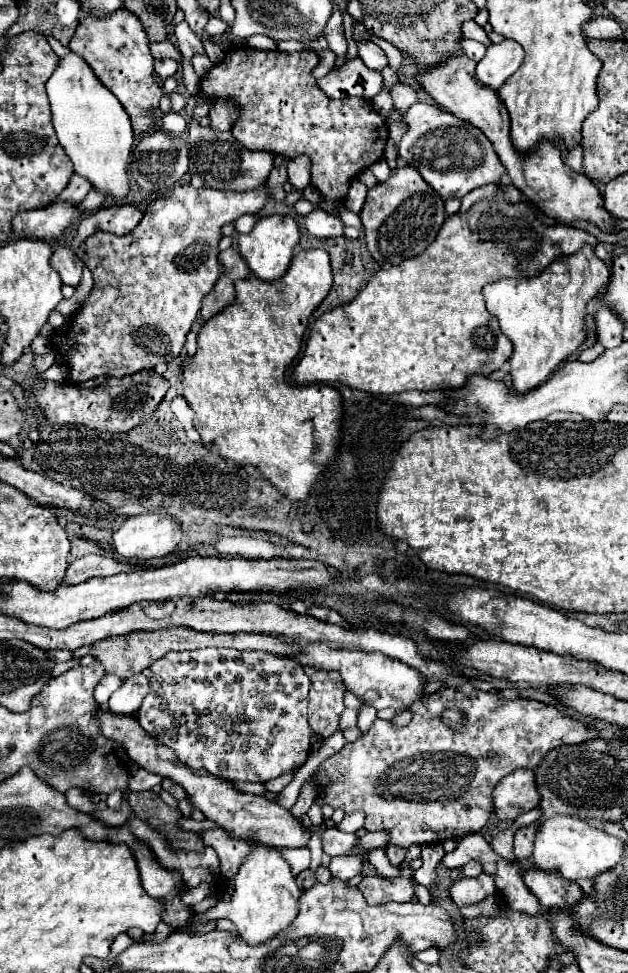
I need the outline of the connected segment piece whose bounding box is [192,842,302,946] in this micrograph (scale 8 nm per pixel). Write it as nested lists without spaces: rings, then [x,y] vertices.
[[[256,842],[252,854],[248,854],[238,874],[234,876],[234,894],[228,900],[220,900],[207,912],[194,914],[192,923],[206,923],[209,920],[228,918],[236,924],[238,936],[248,946],[258,946],[278,936],[294,922],[298,914],[300,896],[302,890],[298,888],[288,862],[272,846],[264,846]]]

